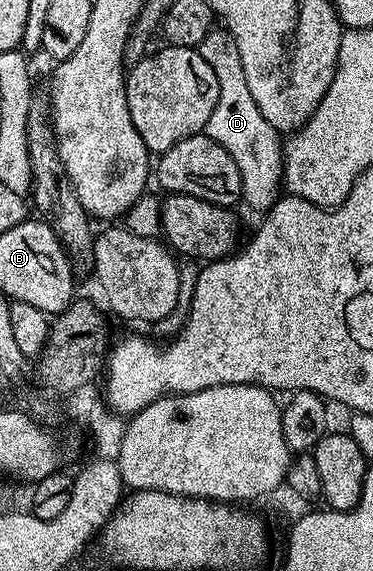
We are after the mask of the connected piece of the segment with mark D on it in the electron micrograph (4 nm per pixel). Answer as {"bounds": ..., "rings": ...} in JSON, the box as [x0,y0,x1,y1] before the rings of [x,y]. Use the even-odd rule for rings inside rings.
{"bounds":[198,26,284,214],"rings":[[[216,26],[203,38],[198,53],[212,67],[218,84],[216,108],[208,118],[203,133],[223,146],[232,155],[240,171],[242,200],[258,214],[264,214],[280,198],[284,177],[284,153],[281,135],[268,123],[253,101],[252,92],[245,81],[244,66],[236,40],[222,26]]]}

